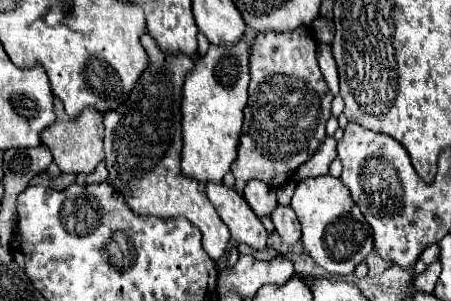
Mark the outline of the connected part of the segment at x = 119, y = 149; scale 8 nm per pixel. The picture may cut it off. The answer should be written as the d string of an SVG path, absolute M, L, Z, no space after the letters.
M145 34L141 44L149 54L149 68L133 88L133 94L117 110L103 116L105 124L105 166L109 170L107 182L123 194L127 206L139 216L155 216L161 220L183 216L193 222L203 234L203 248L213 262L219 262L229 250L231 234L223 220L215 214L205 190L199 182L181 176L181 88L185 74L195 62L187 56L163 54L153 38Z

